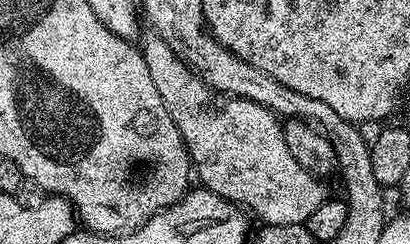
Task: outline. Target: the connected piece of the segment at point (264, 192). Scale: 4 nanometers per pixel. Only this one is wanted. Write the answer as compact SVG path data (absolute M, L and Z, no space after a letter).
M146 32L144 41L140 51L145 56L147 71L151 71L159 99L171 111L171 119L175 119L175 127L179 127L185 140L196 180L198 177L204 188L241 206L265 225L304 225L319 203L327 200L321 182L324 180L291 155L285 126L277 114L242 97L229 97L221 99L218 105L209 105L209 85L197 77L160 34Z

